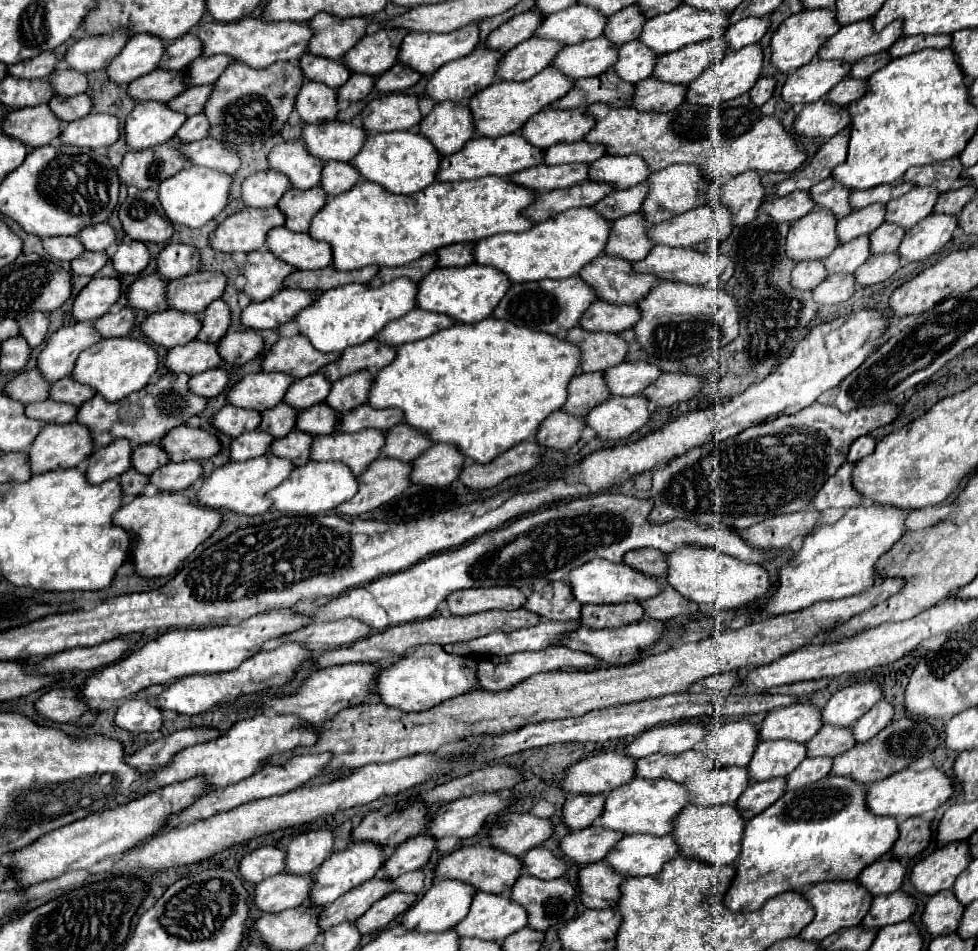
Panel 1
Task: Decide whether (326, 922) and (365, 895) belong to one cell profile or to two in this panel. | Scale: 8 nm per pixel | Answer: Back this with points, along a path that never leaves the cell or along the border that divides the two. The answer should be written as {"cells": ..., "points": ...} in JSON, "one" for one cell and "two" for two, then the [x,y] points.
{"cells":"one","points":[[337,915],[342,906]]}

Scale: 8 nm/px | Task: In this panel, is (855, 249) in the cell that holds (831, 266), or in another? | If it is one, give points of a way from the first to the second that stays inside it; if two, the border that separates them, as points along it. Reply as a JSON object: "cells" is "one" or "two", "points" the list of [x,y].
{"cells":"one","points":[[843,257]]}

